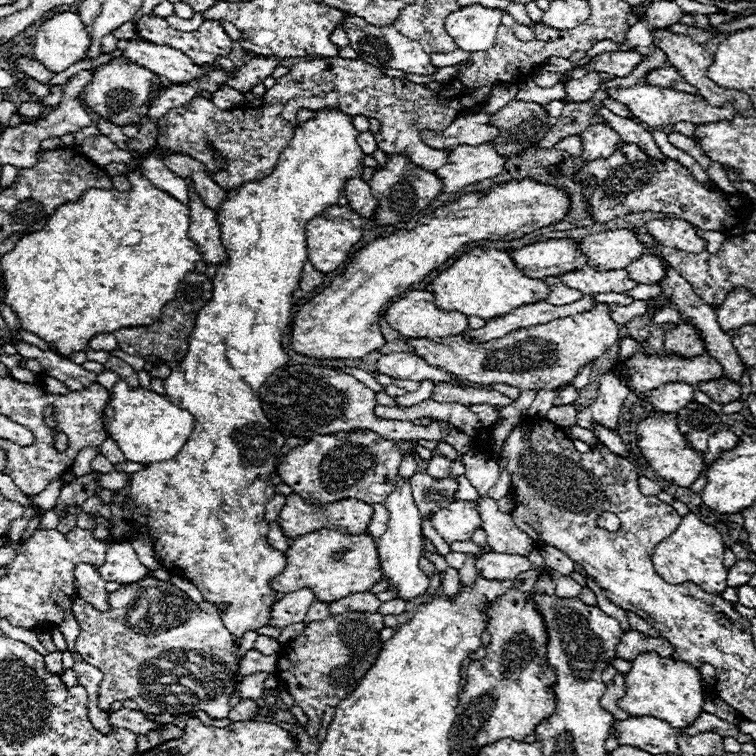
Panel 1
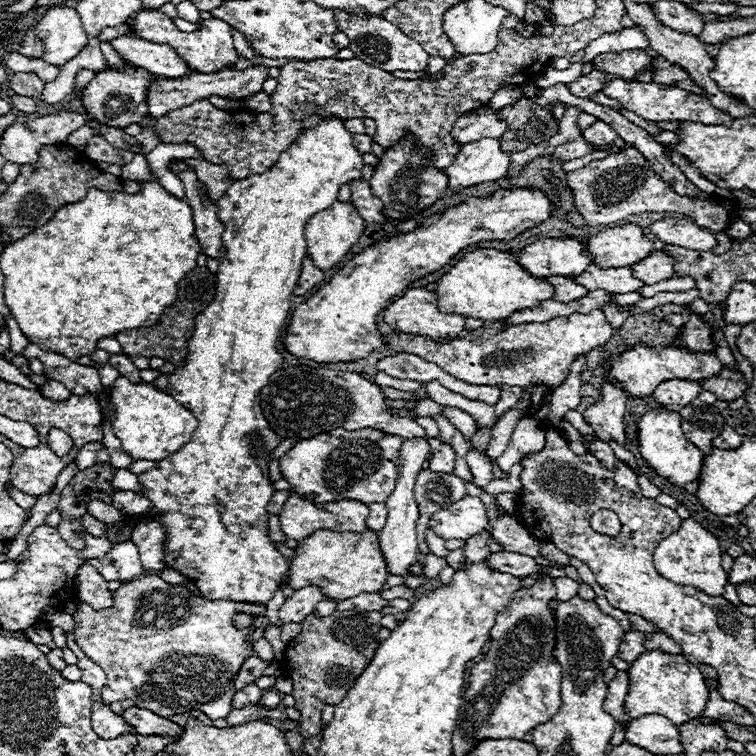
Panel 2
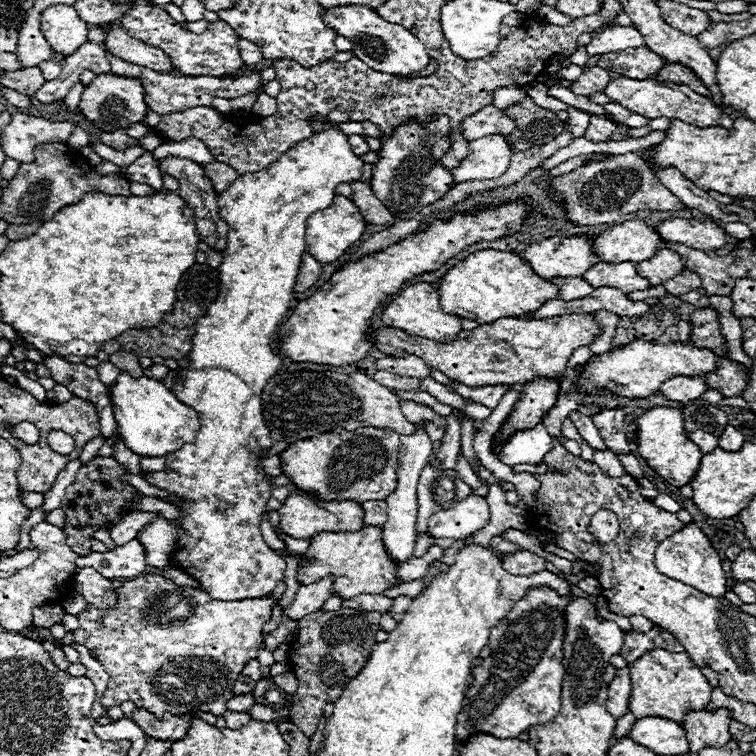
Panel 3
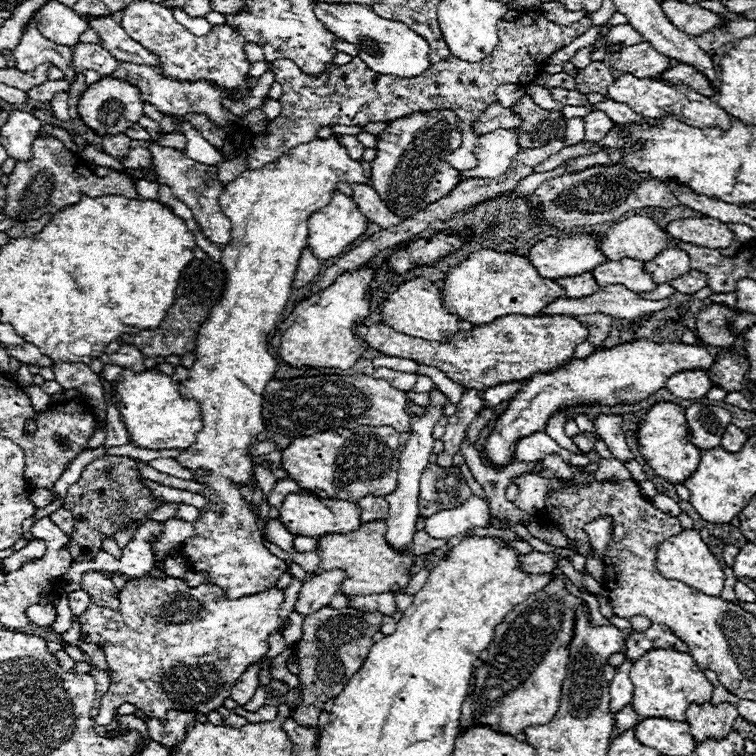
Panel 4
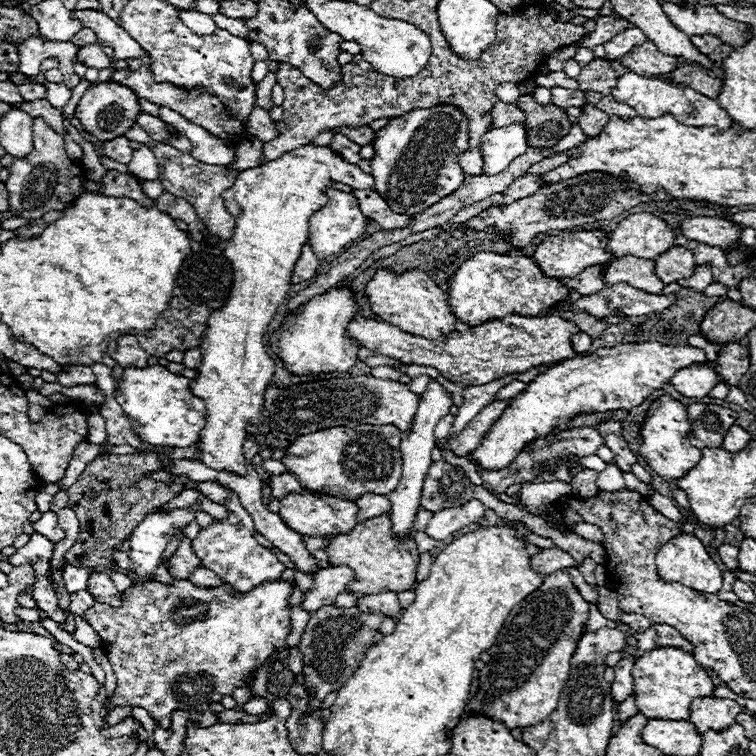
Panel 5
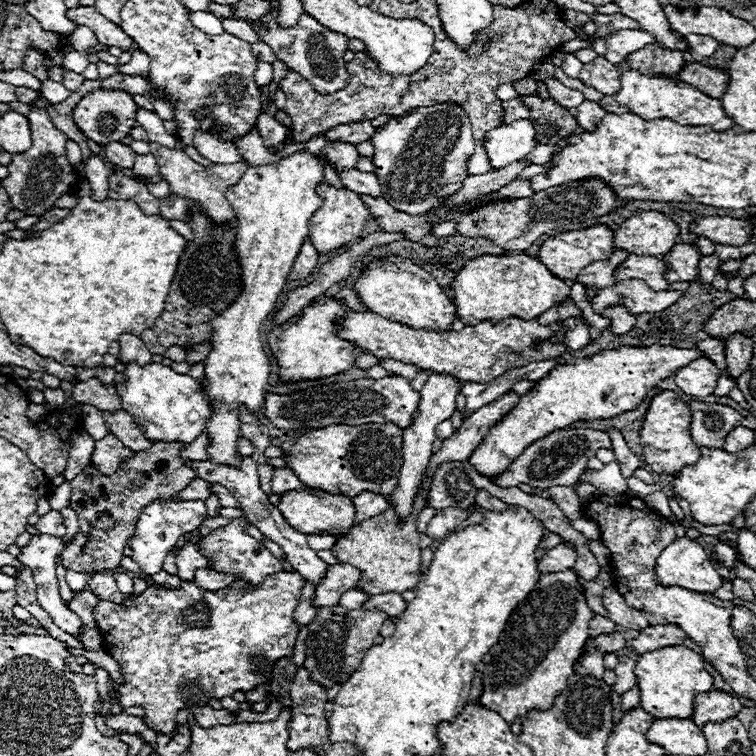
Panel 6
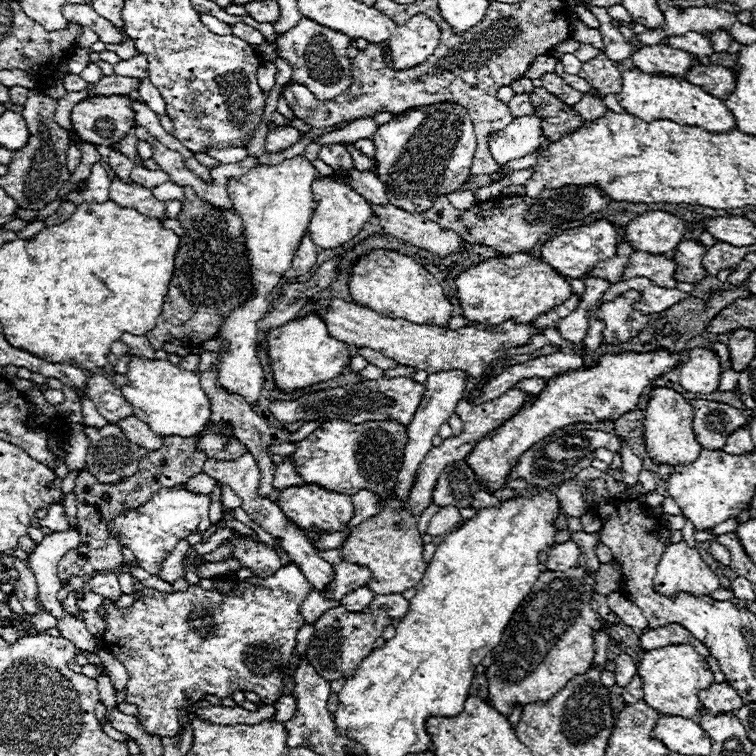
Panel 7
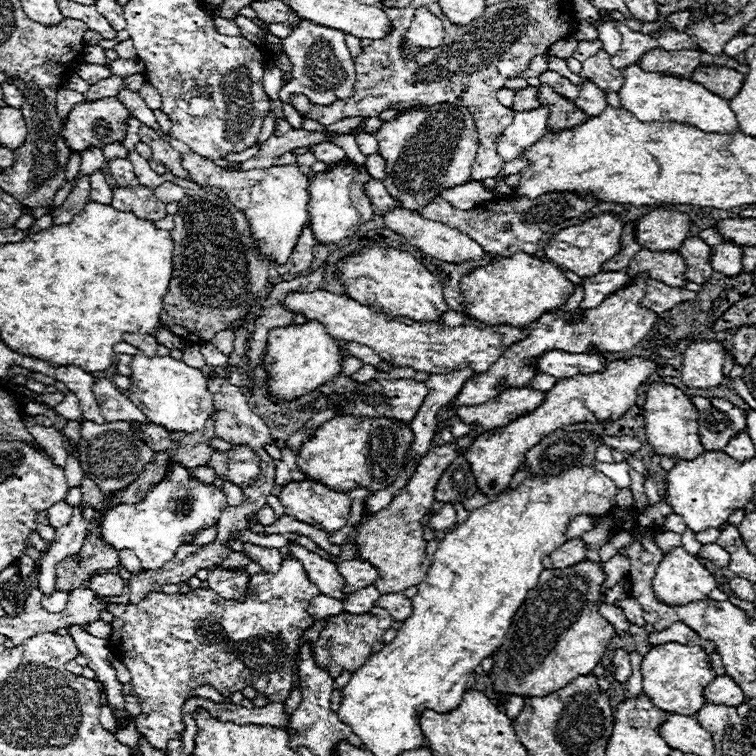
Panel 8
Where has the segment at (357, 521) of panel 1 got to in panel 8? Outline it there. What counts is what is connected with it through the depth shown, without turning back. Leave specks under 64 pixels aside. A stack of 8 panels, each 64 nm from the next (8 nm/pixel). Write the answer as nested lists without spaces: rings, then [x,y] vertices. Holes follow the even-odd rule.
[[[314,480],[290,482],[282,488],[278,498],[280,498],[280,502],[284,506],[284,512],[288,516],[292,516],[298,522],[306,522],[310,526],[316,526],[318,530],[324,530],[328,534],[346,526],[346,522],[350,518],[350,496],[344,494],[344,492],[330,490],[328,486],[324,486],[320,482],[314,482]]]

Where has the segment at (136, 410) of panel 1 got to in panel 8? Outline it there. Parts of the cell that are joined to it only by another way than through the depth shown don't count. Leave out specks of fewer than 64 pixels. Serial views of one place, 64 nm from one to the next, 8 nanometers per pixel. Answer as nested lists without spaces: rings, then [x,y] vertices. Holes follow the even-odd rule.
[[[142,352],[132,356],[130,368],[132,388],[124,390],[124,394],[152,424],[158,424],[168,432],[196,432],[204,428],[214,412],[214,398],[206,390],[206,378],[198,368],[190,368],[182,360],[170,356],[148,358]]]

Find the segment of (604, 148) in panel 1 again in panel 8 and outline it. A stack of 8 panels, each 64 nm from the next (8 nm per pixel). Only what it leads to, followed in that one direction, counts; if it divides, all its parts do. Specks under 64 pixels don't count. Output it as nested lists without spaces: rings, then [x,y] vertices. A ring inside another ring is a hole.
[[[584,80],[584,84],[580,86],[578,102],[574,102],[574,104],[578,104],[578,108],[580,108],[586,116],[590,116],[590,118],[598,116],[600,112],[604,112],[604,110],[608,108],[608,104],[606,104],[606,94],[602,94],[602,90],[598,90],[598,86],[590,84],[590,80]]]

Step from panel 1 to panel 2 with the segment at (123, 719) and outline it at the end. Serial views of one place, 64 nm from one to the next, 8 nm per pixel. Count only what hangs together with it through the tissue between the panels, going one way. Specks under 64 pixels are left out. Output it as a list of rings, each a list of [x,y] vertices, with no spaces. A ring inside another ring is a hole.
[[[136,706],[122,710],[120,718],[124,718],[130,726],[134,726],[138,734],[178,734],[178,736],[182,734],[182,728],[178,724]]]

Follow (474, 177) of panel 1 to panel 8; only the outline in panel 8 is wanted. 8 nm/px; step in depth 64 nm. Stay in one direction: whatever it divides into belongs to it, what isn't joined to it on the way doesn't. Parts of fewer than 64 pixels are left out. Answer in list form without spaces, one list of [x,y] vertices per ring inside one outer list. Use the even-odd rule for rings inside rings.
[[[536,108],[530,112],[516,112],[514,120],[496,140],[496,152],[504,162],[520,158],[546,134],[548,110]]]

